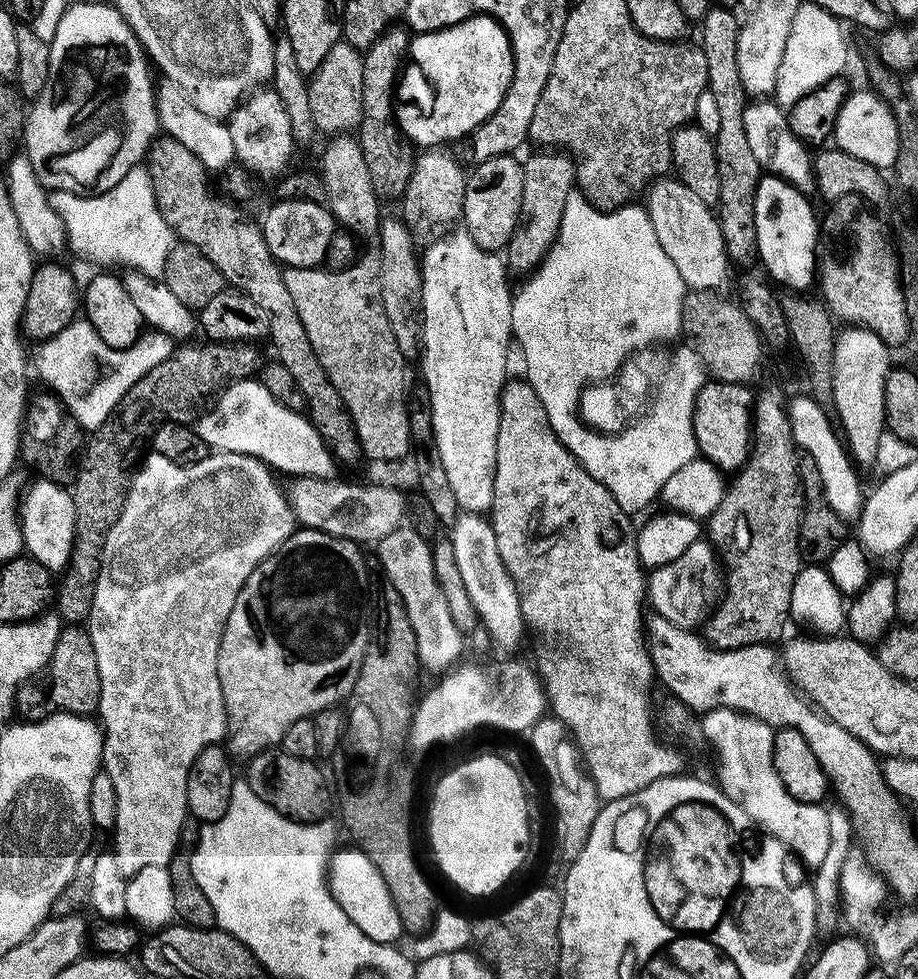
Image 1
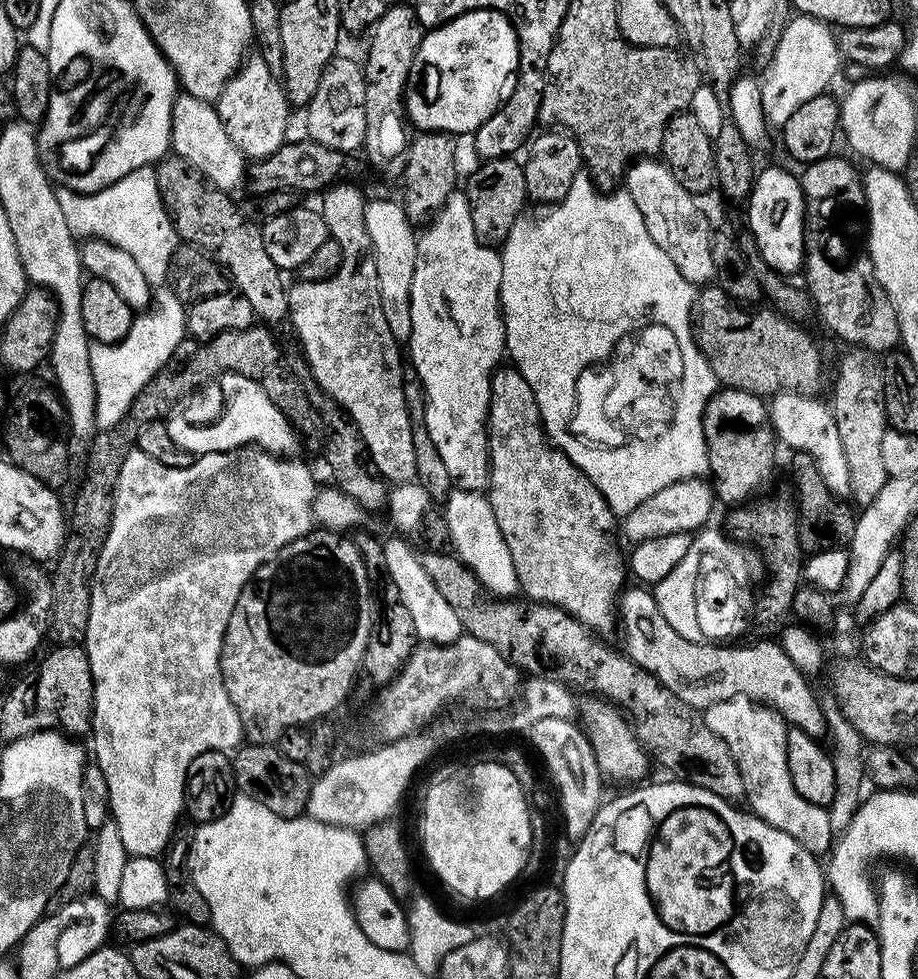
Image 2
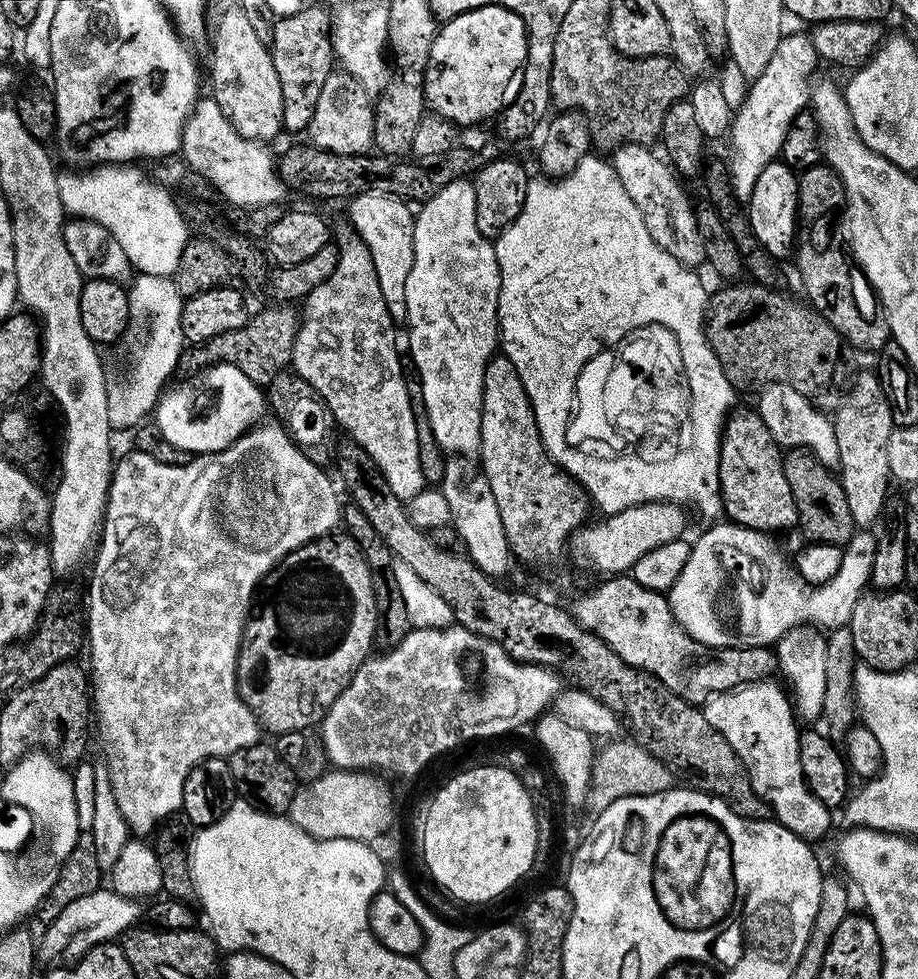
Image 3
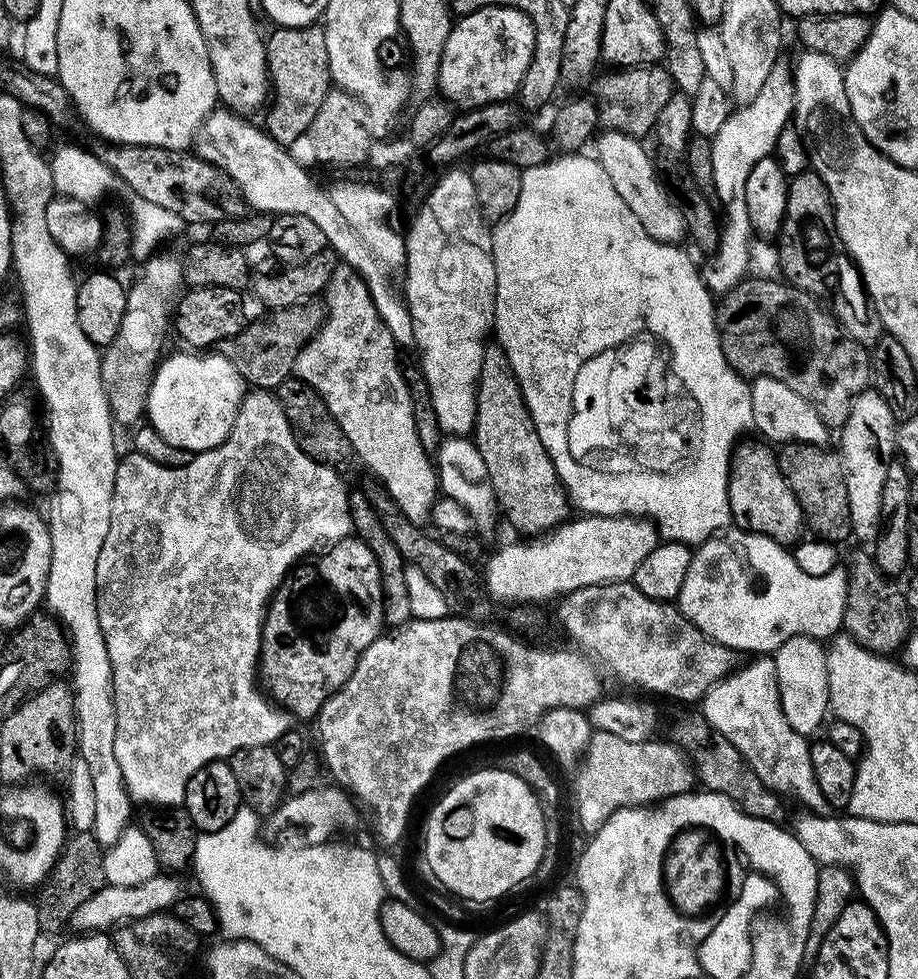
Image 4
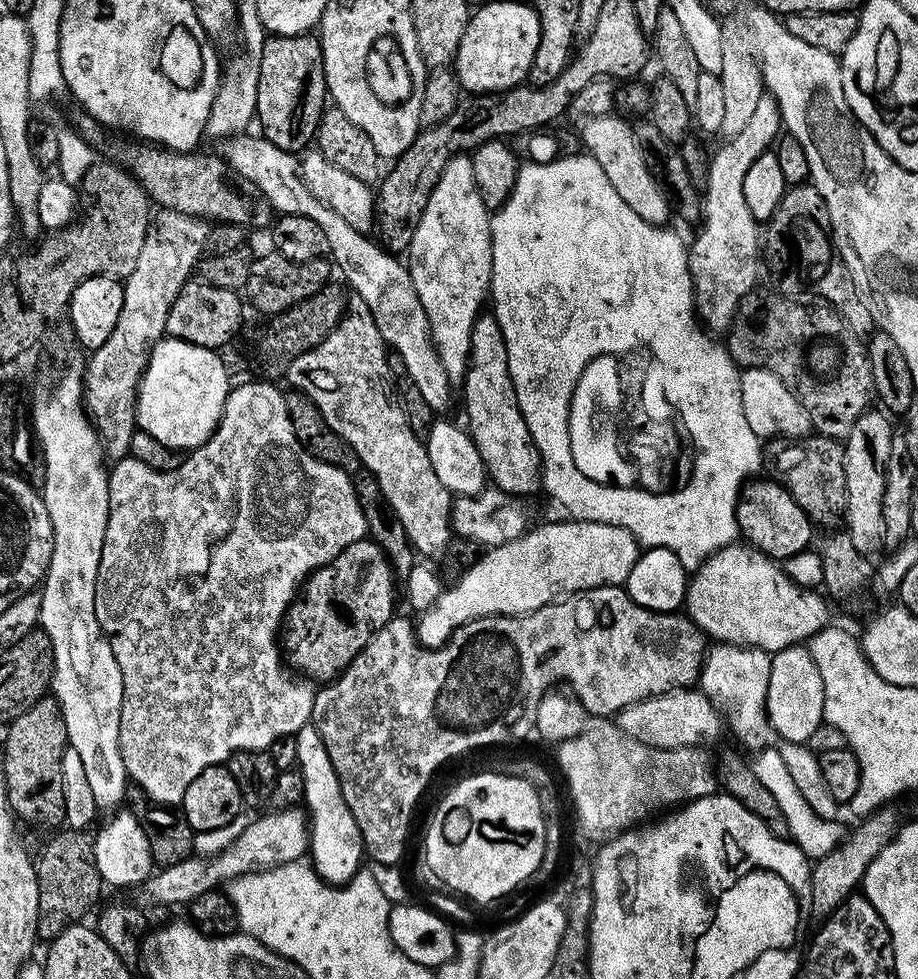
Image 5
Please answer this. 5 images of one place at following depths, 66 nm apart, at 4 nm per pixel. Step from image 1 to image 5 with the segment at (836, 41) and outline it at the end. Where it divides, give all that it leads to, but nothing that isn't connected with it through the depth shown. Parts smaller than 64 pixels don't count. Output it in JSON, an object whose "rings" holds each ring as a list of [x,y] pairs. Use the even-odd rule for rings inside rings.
{"rings":[[[765,94],[754,109],[754,114],[742,130],[734,137],[725,139],[724,145],[717,152],[711,153],[708,162],[708,185],[702,191],[702,203],[704,214],[702,227],[696,236],[696,241],[691,241],[688,249],[688,273],[692,275],[692,290],[696,297],[696,314],[699,323],[709,333],[727,333],[732,327],[732,320],[736,316],[738,306],[747,292],[753,291],[756,284],[756,255],[762,252],[762,232],[754,214],[750,214],[750,206],[746,206],[746,197],[742,194],[742,182],[746,178],[746,170],[754,163],[762,153],[773,147],[774,141],[781,135],[780,111],[776,101],[771,95]]]}

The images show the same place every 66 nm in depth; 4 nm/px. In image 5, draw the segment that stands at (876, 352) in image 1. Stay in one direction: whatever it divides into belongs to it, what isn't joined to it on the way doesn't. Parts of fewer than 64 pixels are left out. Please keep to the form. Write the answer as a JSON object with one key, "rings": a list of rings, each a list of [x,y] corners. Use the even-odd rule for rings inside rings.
{"rings":[[[875,410],[863,412],[843,441],[848,491],[846,531],[850,534],[850,542],[854,542],[854,550],[865,554],[873,554],[872,552],[884,548],[886,530],[886,526],[882,523],[882,490],[886,490],[886,458],[890,458],[890,442],[894,429],[887,420],[889,417],[883,411],[880,412]]]}

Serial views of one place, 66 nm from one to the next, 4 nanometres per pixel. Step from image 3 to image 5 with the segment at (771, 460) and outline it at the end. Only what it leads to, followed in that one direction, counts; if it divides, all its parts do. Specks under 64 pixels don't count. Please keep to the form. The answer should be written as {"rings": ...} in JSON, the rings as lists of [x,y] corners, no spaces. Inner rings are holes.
{"rings":[[[772,478],[760,479],[753,479],[741,491],[740,501],[736,504],[736,521],[740,527],[740,536],[755,551],[763,552],[777,562],[809,551],[811,544],[808,543],[811,542],[814,531],[812,519],[800,509],[798,502],[794,502],[794,498],[784,489],[783,484]]]}

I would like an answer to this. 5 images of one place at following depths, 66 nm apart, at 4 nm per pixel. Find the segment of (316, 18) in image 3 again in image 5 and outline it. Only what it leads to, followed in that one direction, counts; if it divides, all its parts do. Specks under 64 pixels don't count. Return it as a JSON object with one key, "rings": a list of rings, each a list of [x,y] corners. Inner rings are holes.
{"rings":[[[269,35],[265,39],[262,46],[262,62],[258,70],[255,115],[258,124],[260,120],[259,131],[265,140],[269,140],[283,152],[303,153],[313,143],[320,118],[326,111],[327,96],[322,46],[315,35]]]}

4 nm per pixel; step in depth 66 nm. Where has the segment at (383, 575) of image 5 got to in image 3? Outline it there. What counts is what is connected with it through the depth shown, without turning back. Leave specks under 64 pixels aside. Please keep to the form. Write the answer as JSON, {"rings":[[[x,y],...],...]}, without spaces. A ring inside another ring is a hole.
{"rings":[[[336,535],[320,536],[317,540],[306,542],[302,546],[298,546],[298,550],[286,554],[286,558],[279,560],[276,567],[270,569],[267,576],[264,577],[262,587],[254,600],[254,611],[249,615],[248,623],[244,626],[244,639],[240,641],[240,653],[236,659],[236,689],[239,690],[240,697],[246,702],[246,706],[255,714],[256,721],[260,723],[260,727],[265,733],[304,732],[311,724],[312,727],[319,725],[320,721],[324,719],[324,713],[334,702],[334,698],[338,698],[338,694],[342,694],[342,690],[348,685],[350,678],[361,668],[373,651],[376,639],[376,607],[374,606],[374,586],[370,578],[370,566],[366,566],[366,558],[362,554],[362,550],[358,550],[358,546],[348,535]],[[320,568],[322,571],[328,572],[321,584]]]}

